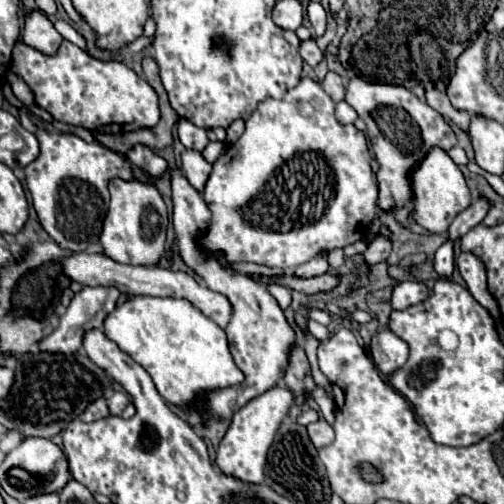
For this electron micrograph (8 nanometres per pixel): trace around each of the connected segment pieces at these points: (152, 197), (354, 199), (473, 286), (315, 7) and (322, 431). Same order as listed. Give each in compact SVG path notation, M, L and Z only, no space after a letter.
M111 179L109 181L111 203L103 219L101 245L103 253L119 263L131 265L157 265L165 253L165 229L167 229L167 205L151 181L139 179Z
M305 77L299 81L297 87L289 89L285 93L283 99L265 99L265 103L261 103L255 113L245 121L245 133L237 139L235 145L231 145L215 163L213 163L213 171L205 183L205 189L203 189L203 199L207 203L207 207L211 209L211 221L209 221L209 227L203 235L197 237L197 247L203 249L205 253L209 255L215 255L215 253L221 253L225 257L225 261L229 263L235 263L235 261L249 261L249 263L257 263L257 265L267 265L267 267L279 267L279 269L285 269L287 273L295 271L299 265L311 261L317 253L329 253L331 249L335 247L347 247L359 239L363 239L369 231L369 225L371 221L375 219L377 215L377 177L371 169L371 155L369 155L369 147L367 147L367 141L365 141L365 135L355 129L355 125L343 125L335 119L335 113L333 113L333 99L323 91L323 87Z
M469 253L463 255L463 257L457 257L457 265L459 265L461 277L467 283L469 293L475 297L475 301L479 301L489 311L489 315L493 317L493 321L495 321L497 326L501 321L501 313L499 313L499 307L497 307L493 295L487 289L485 267L481 267L481 261L477 257L469 255Z
M311 3L307 7L307 17L313 25L313 37L311 39L317 39L325 33L325 25L327 25L327 11L321 7L321 3Z
M323 419L307 425L307 433L309 433L309 439L315 445L315 449L323 449L323 447L331 445L333 437L335 437L333 435L333 427L327 425Z

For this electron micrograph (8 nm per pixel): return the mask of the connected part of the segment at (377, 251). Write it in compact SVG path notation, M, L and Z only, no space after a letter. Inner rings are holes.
M377 235L365 251L365 261L367 261L367 265L375 265L379 261L385 261L389 257L389 253L391 253L391 239L385 235Z

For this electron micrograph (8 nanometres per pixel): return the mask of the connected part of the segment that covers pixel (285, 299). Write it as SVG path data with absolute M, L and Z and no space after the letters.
M273 285L273 287L267 287L267 289L269 289L269 293L277 299L277 303L279 303L279 307L281 307L281 309L287 309L287 307L291 305L291 293L289 293L289 289L287 289L287 287Z

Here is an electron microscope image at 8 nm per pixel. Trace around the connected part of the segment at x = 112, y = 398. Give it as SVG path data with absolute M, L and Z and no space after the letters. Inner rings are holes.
M115 391L115 393L111 393L111 395L107 397L107 407L109 407L111 415L121 415L127 403L129 403L129 397L127 397L125 393L117 393L117 391Z

